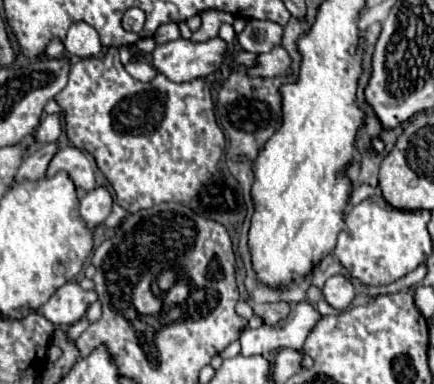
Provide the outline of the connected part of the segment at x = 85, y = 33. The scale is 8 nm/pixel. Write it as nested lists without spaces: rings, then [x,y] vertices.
[[[75,22],[65,36],[65,50],[71,56],[79,56],[79,58],[99,56],[101,40],[99,40],[97,30],[85,22]]]

